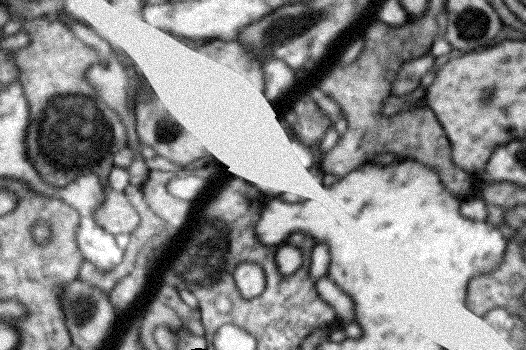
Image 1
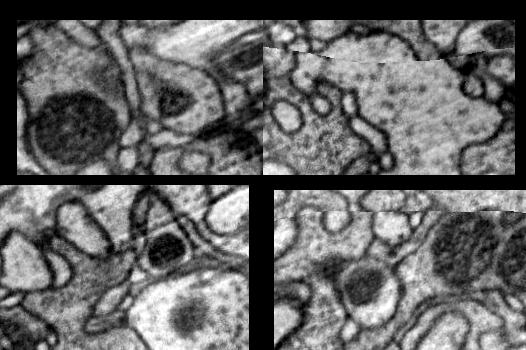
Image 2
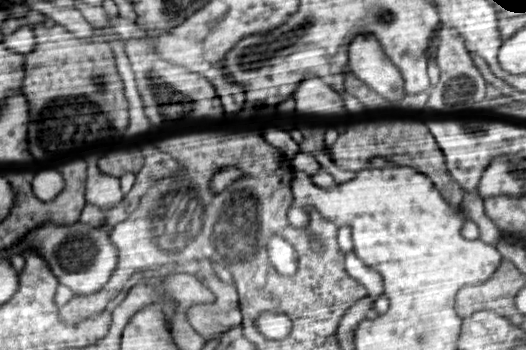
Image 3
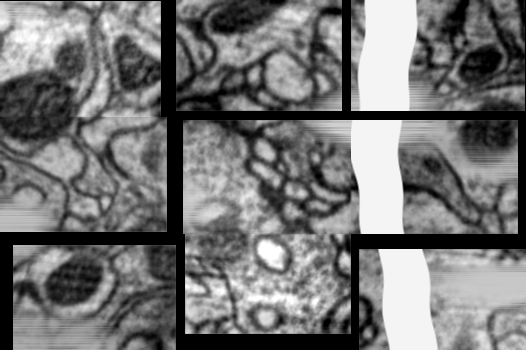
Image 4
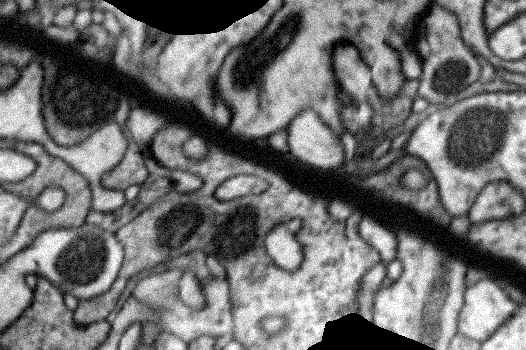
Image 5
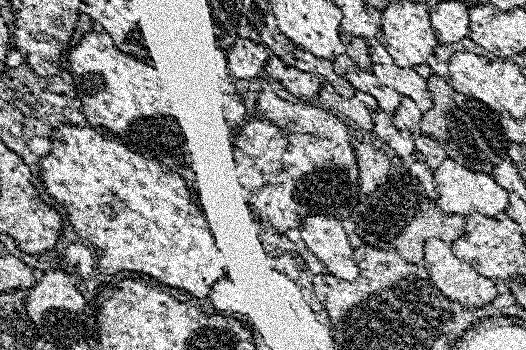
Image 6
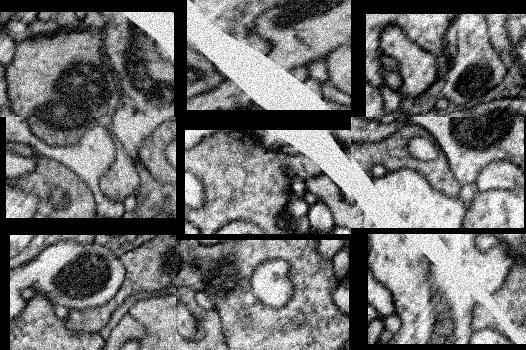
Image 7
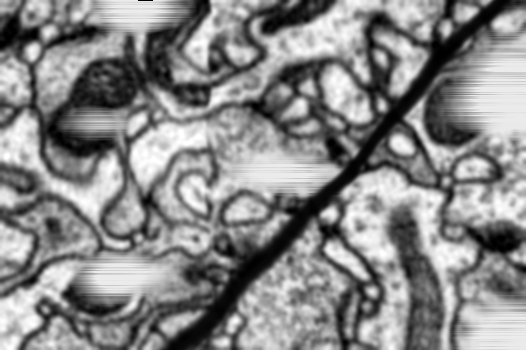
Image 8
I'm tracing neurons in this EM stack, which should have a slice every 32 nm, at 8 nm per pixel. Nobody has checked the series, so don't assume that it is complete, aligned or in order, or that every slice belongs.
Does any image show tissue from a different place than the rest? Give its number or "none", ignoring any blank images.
6

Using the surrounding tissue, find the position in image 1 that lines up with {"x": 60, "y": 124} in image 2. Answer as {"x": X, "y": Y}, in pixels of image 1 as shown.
{"x": 62, "y": 128}

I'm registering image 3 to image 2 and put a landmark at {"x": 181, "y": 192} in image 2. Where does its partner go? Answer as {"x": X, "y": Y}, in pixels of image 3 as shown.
{"x": 474, "y": 29}

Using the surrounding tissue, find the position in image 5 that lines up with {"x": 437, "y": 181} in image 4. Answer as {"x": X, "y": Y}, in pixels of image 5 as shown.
{"x": 414, "y": 195}

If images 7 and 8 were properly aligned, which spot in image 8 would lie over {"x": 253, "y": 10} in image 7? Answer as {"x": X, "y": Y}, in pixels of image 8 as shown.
{"x": 240, "y": 14}

